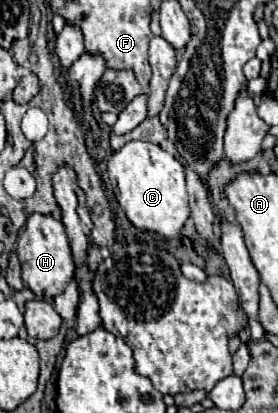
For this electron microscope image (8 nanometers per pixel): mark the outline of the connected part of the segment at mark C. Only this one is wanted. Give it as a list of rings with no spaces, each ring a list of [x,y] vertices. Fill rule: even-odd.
[[[133,140],[111,154],[107,160],[107,174],[119,206],[135,228],[157,232],[163,238],[179,236],[189,218],[189,200],[185,190],[185,168],[175,156],[157,144]]]

